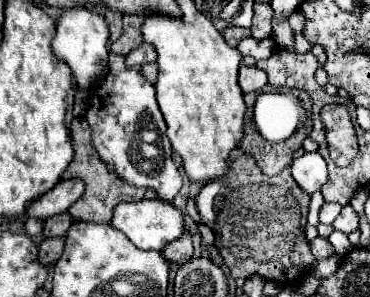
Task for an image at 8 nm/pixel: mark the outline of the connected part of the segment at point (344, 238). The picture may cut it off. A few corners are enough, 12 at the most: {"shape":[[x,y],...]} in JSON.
{"shape":[[334,231],[328,240],[341,257],[352,249],[348,235]]}

